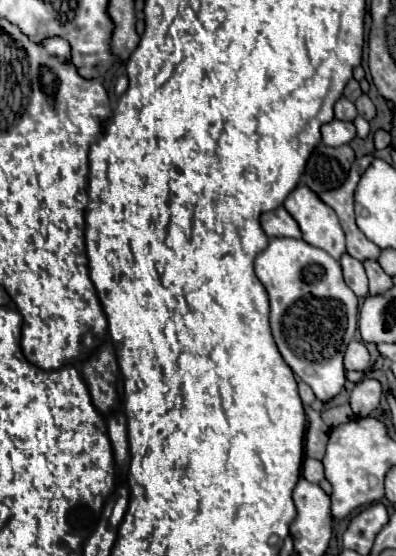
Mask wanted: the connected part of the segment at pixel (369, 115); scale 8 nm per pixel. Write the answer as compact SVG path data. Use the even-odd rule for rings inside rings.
M367 94L359 96L359 98L355 100L355 106L357 106L357 110L359 110L359 116L363 116L367 122L371 122L371 120L375 118L375 106L373 106L373 102L369 100Z

